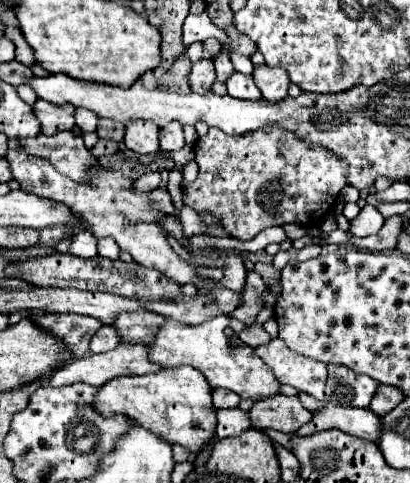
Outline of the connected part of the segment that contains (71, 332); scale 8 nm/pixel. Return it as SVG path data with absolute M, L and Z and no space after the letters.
M47 313L41 317L33 317L33 321L53 331L65 345L69 345L73 359L89 355L89 341L91 337L103 327L101 321L85 315L59 315L59 313Z

